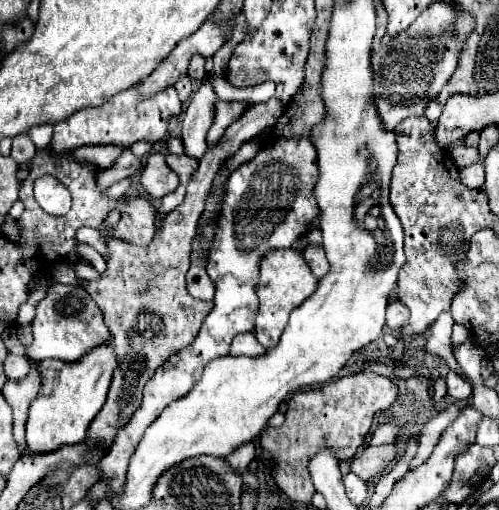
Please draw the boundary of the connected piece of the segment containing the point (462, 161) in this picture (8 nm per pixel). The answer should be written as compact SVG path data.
M453 145L449 149L449 157L455 161L457 167L467 167L467 165L473 165L475 161L481 161L477 147L467 147L467 145Z

